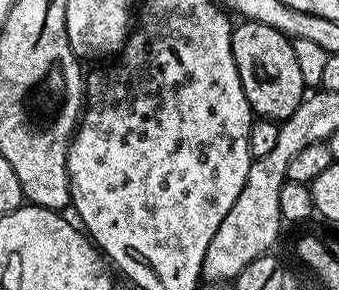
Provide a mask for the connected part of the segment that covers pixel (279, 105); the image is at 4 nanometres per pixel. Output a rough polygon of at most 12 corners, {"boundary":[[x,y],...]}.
{"boundary":[[239,22],[232,53],[263,119],[292,117],[308,88],[291,39]]}

